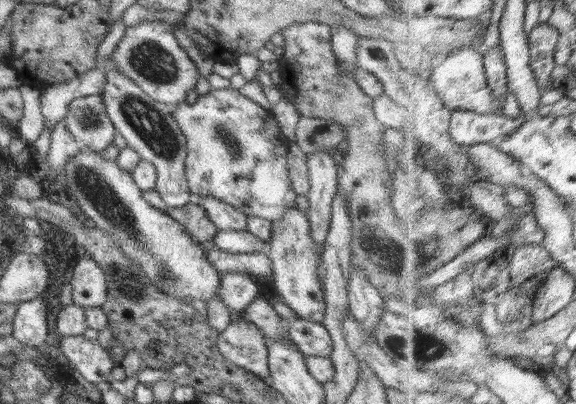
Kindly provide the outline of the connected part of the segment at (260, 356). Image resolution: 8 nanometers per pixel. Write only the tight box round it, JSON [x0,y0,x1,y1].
[217,316,270,379]

